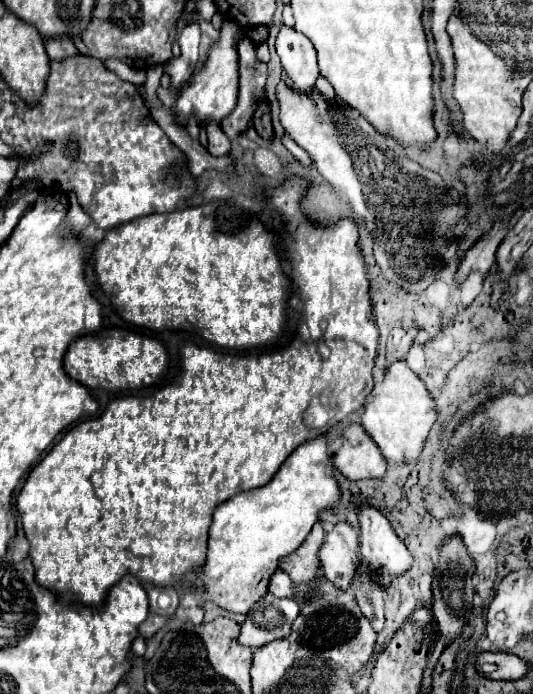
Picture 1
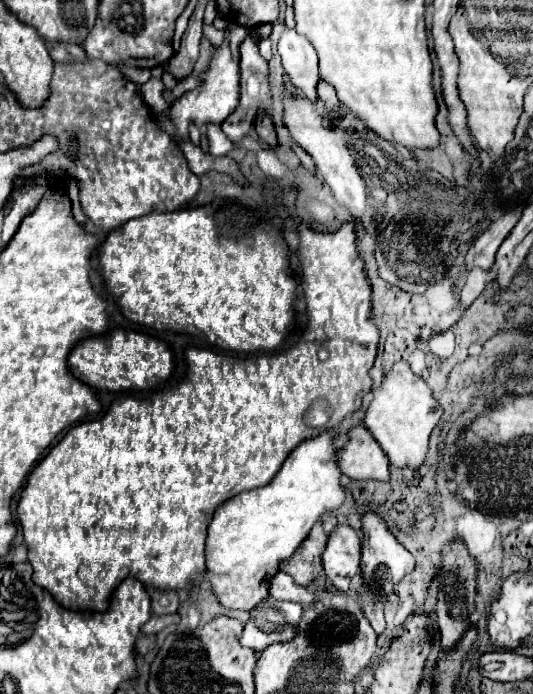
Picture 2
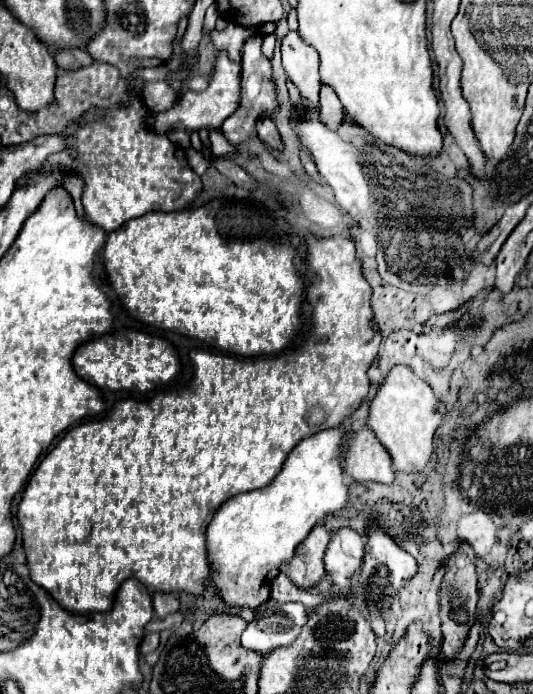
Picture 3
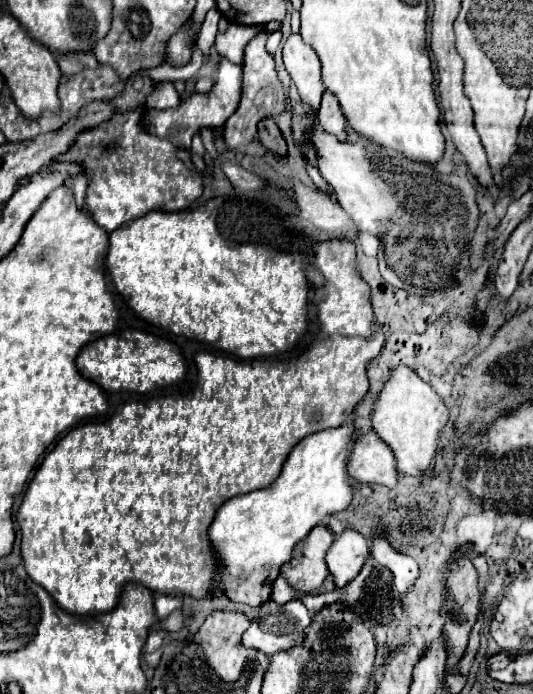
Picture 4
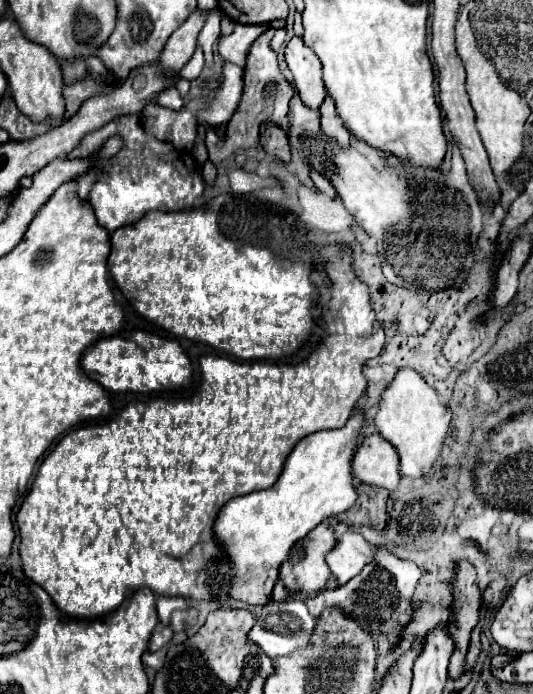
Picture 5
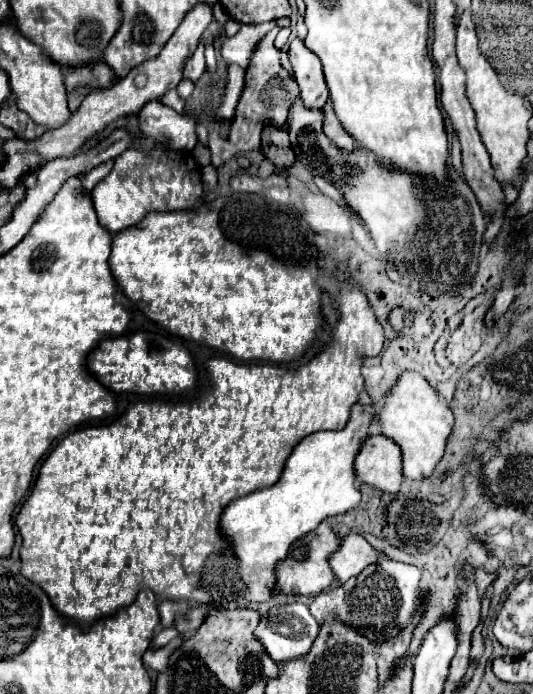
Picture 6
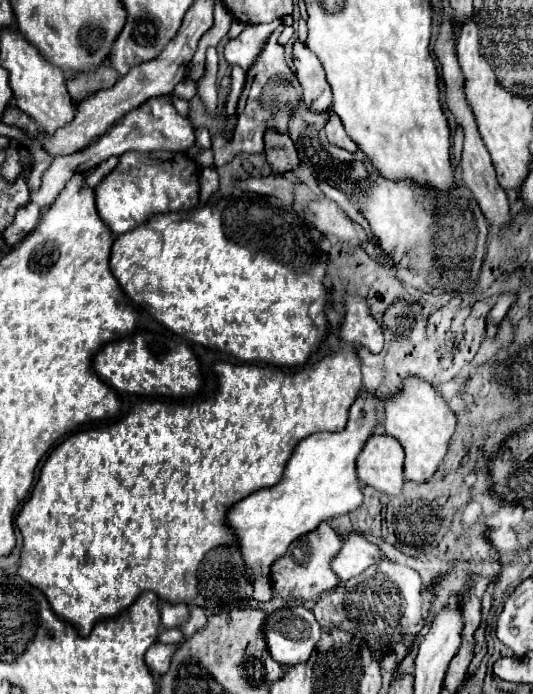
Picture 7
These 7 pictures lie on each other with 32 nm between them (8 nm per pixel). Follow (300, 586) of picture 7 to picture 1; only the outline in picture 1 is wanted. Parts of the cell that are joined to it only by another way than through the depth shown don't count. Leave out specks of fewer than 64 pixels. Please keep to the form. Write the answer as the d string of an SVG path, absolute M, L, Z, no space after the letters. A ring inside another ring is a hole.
M320 522L314 524L312 532L306 536L304 544L300 544L300 548L296 552L292 552L290 556L286 556L280 562L280 570L284 570L286 574L290 574L290 578L296 584L308 584L316 578L316 574L320 572L320 558L318 552L324 544L324 528Z

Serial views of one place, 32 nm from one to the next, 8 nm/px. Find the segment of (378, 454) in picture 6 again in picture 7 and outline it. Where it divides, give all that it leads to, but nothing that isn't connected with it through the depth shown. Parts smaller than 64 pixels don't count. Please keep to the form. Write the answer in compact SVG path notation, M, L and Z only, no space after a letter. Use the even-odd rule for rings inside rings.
M372 436L356 460L358 478L382 494L400 496L404 486L404 450L396 438Z

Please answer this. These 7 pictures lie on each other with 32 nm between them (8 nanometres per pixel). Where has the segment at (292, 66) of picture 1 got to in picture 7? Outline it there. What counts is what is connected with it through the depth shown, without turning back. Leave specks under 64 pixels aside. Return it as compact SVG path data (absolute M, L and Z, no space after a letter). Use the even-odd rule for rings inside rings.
M294 44L294 70L304 88L304 104L312 112L328 112L332 106L332 90L326 82L324 68L314 52L306 44Z

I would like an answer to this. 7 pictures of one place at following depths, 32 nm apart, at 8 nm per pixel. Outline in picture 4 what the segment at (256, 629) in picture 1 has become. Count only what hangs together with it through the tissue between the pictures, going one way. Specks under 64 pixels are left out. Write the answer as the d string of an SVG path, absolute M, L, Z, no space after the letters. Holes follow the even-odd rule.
M268 600L262 604L260 616L244 634L244 644L260 648L266 656L288 652L288 648L304 642L304 630L310 624L312 616L302 600L290 600L286 604Z

